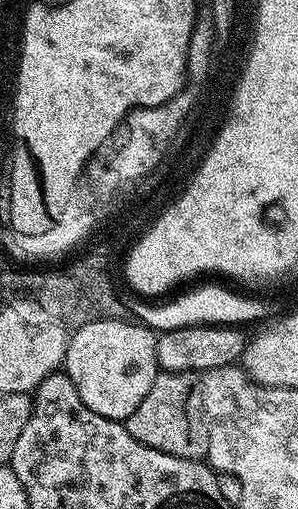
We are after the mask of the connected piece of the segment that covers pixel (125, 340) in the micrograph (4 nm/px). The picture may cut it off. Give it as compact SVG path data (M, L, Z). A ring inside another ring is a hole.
M122 318L97 319L74 331L67 348L65 372L77 388L77 396L81 396L81 400L85 400L85 404L93 408L97 416L111 418L114 422L123 422L129 416L133 416L133 412L137 412L137 404L145 400L149 388L153 388L153 380L161 372L157 361L156 337L156 331L149 326Z

